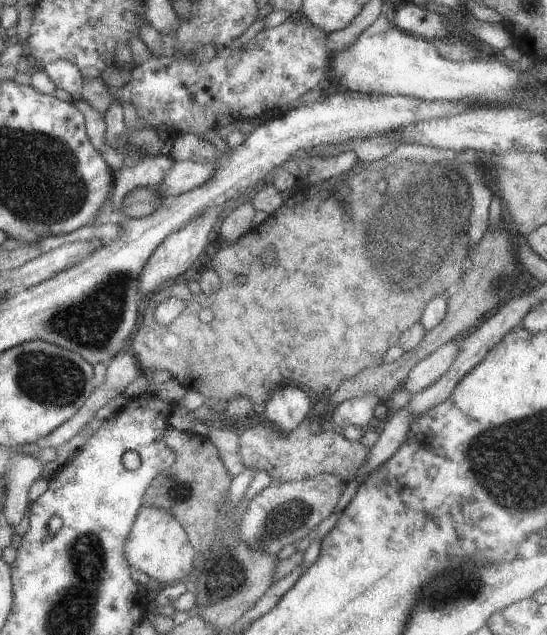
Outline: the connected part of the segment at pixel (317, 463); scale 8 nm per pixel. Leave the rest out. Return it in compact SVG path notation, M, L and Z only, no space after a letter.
M250 417L249 420L239 423L237 444L237 454L244 469L267 473L271 477L270 484L295 482L325 473L348 480L369 454L369 449L359 441L350 442L333 430L311 432L308 428L308 419L303 419L289 434L279 434L273 432L269 426L263 426L256 418Z

